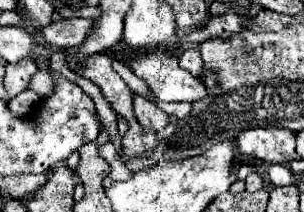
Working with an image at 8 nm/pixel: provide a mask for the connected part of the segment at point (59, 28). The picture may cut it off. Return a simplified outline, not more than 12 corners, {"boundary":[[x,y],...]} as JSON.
{"boundary":[[63,19],[43,39],[59,51],[83,43],[89,19]]}

